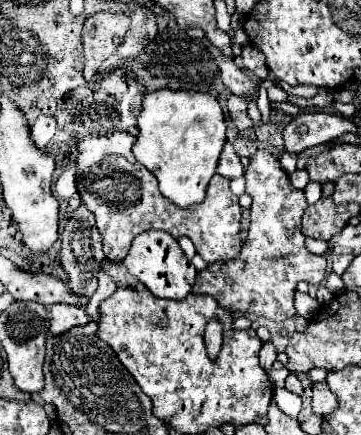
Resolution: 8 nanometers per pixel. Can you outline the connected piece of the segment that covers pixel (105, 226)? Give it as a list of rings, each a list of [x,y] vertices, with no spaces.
[[[126,131],[80,137],[78,141],[78,191],[82,203],[96,217],[96,227],[104,241],[104,255],[114,261],[124,259],[136,235],[148,229],[160,229],[176,239],[182,235],[190,237],[206,263],[236,259],[242,245],[238,235],[242,209],[238,197],[230,191],[230,180],[214,175],[208,183],[206,199],[188,209],[180,209],[160,195],[156,177],[136,161],[132,155],[134,141],[136,137]]]

